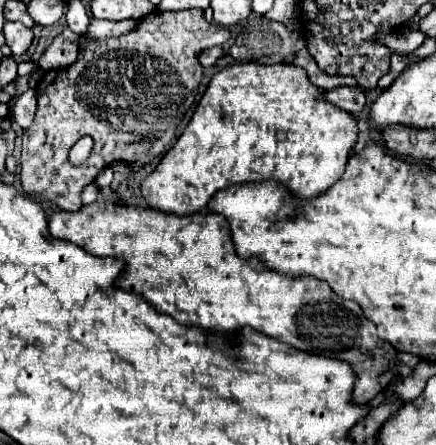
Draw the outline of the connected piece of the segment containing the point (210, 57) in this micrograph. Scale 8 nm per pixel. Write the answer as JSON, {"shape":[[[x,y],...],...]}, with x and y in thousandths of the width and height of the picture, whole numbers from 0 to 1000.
{"shape":[[[491,103],[491,108],[482,108],[482,112],[468,112],[459,126],[454,126],[454,135],[459,135],[459,144],[463,144],[463,153],[482,153],[482,148],[491,148],[495,144],[495,135],[500,130],[509,130],[509,103]]]}

